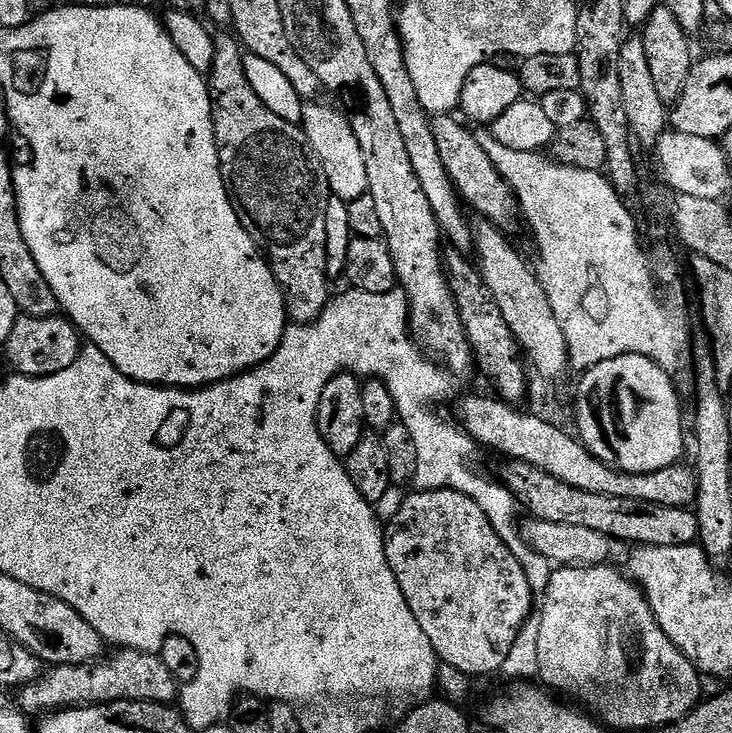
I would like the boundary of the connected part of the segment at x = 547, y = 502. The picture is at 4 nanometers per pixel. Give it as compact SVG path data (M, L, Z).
M521 460L505 463L502 483L514 494L517 505L535 519L559 522L566 526L583 526L585 530L598 530L614 542L629 540L629 545L650 548L669 548L697 543L700 531L695 511L686 508L654 506L650 502L638 502L630 498L614 498L602 494L586 494L586 490L574 490L566 482L558 482L546 470L538 470Z

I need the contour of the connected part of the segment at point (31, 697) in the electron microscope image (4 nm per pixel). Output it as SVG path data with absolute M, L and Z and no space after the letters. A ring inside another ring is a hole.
M133 648L113 652L116 653L113 654L112 660L105 659L103 662L91 664L62 664L45 671L40 679L19 689L19 707L28 714L51 714L66 708L113 704L119 700L147 700L154 704L167 705L173 703L178 685L174 674L166 670L159 655L139 652Z

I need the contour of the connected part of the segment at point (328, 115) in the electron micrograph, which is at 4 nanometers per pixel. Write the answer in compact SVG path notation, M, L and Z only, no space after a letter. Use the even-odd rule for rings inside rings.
M312 102L305 107L302 127L310 146L314 146L314 154L318 154L326 170L332 195L347 202L362 198L369 191L368 171L366 156L352 129L352 121L339 107L316 103L320 102Z

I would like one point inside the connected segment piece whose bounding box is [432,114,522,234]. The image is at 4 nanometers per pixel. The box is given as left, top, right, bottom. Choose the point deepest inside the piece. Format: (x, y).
(480, 184)

